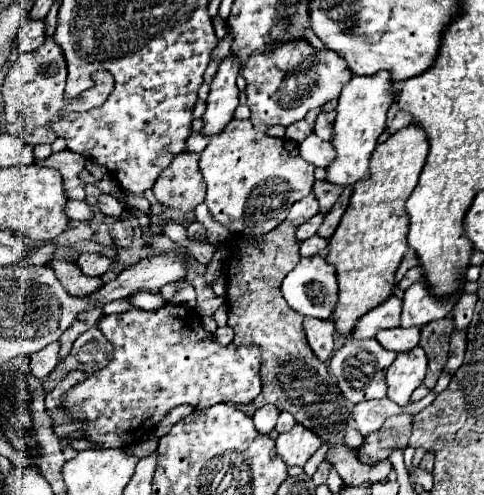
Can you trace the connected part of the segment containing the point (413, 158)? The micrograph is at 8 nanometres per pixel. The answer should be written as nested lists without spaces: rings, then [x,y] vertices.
[[[416,125],[400,129],[378,145],[370,157],[370,177],[354,183],[350,205],[330,237],[326,261],[336,267],[338,279],[338,303],[330,321],[336,331],[348,339],[360,317],[384,303],[394,291],[396,269],[408,251],[408,215],[404,205],[418,183],[426,155],[428,139]]]

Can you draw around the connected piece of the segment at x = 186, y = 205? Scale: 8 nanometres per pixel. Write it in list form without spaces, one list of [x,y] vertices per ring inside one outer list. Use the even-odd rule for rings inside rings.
[[[184,151],[174,157],[172,165],[158,177],[152,187],[156,199],[168,207],[178,207],[182,211],[192,211],[204,201],[206,185],[198,169],[200,153]]]

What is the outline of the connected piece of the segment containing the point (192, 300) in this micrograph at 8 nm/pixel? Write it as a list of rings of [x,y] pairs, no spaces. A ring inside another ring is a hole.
[[[180,280],[174,283],[178,287],[177,293],[169,300],[170,304],[182,304],[189,308],[196,306],[196,293],[187,280]]]

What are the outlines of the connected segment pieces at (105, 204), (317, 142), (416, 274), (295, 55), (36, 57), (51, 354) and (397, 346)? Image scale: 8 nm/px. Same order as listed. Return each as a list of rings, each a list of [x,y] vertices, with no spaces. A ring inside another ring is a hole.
[[[100,195],[100,197],[98,197],[98,203],[100,203],[102,213],[108,215],[108,217],[118,219],[118,217],[122,217],[122,213],[124,213],[124,205],[122,205],[118,199],[114,199],[112,195]]]
[[[312,133],[300,143],[300,157],[316,167],[328,167],[336,159],[336,149],[330,141],[322,141]]]
[[[416,265],[416,267],[412,267],[412,269],[408,269],[408,273],[404,275],[404,279],[398,283],[400,285],[400,289],[408,289],[414,281],[418,281],[420,279],[420,275],[422,275],[422,269],[420,269],[420,265]]]
[[[306,39],[282,41],[282,43],[272,45],[264,53],[254,51],[246,59],[240,73],[248,83],[246,105],[252,111],[250,121],[260,131],[268,129],[270,125],[288,127],[304,119],[308,111],[336,99],[340,93],[340,85],[352,79],[352,71],[340,53],[330,51],[330,49],[316,49]],[[282,89],[284,93],[280,95]]]
[[[46,39],[36,51],[22,53],[18,61],[10,67],[2,85],[8,133],[22,137],[32,147],[52,145],[56,133],[52,129],[50,119],[74,111],[72,101],[66,99],[64,95],[64,87],[66,87],[66,59],[60,45],[54,39]]]
[[[52,343],[48,347],[44,347],[42,351],[34,353],[30,357],[30,371],[34,377],[38,379],[46,379],[50,375],[50,371],[56,367],[56,357],[58,357],[58,347],[60,343]]]
[[[394,327],[394,329],[382,329],[380,333],[376,333],[376,341],[390,351],[402,353],[402,351],[410,351],[418,345],[420,339],[420,329],[418,327]]]

